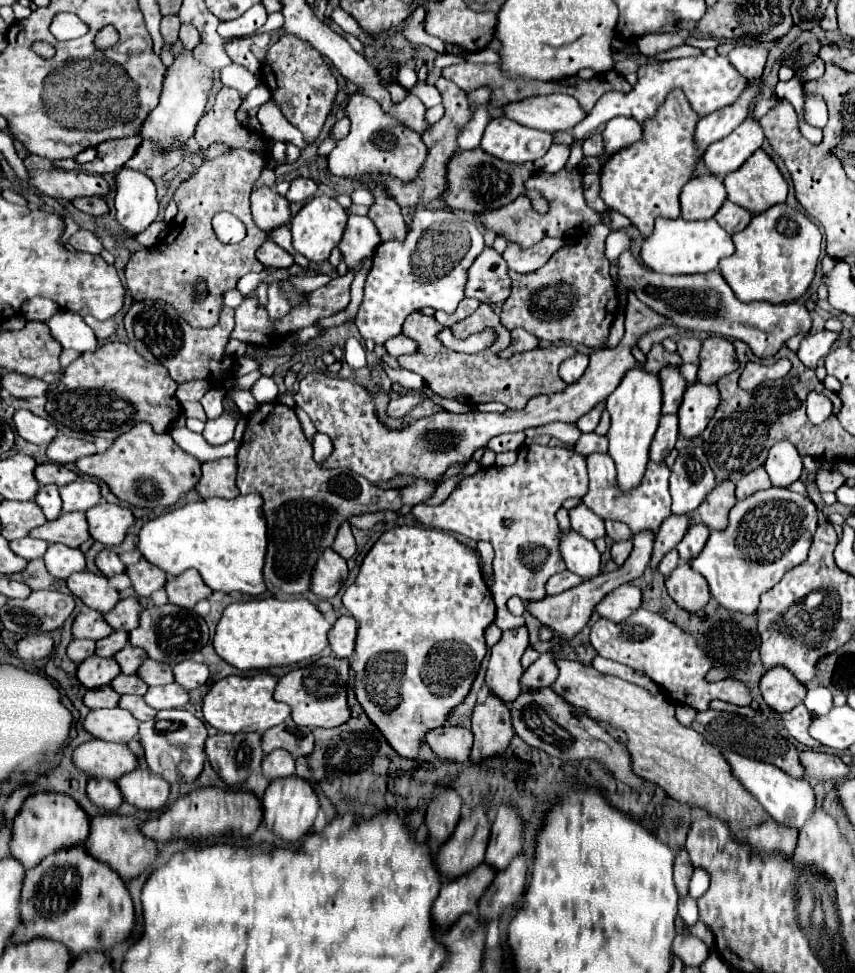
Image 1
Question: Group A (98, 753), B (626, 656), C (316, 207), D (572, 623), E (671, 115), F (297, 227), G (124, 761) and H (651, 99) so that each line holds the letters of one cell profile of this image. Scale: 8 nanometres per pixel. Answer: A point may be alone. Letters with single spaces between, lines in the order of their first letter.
A G
B
C F
D
E
H

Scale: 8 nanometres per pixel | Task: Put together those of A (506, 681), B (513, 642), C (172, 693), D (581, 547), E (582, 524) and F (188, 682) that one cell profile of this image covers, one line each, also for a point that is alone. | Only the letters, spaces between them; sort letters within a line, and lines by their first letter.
A B
C
D
E
F

